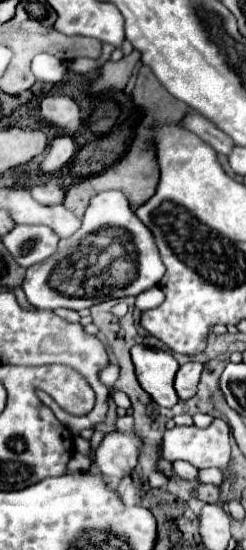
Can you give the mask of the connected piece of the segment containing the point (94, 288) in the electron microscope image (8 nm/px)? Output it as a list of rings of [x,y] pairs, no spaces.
[[[107,190],[91,198],[81,228],[73,236],[63,238],[53,256],[27,268],[21,288],[27,296],[27,302],[35,308],[81,310],[105,300],[137,296],[143,290],[157,286],[163,274],[165,266],[159,258],[159,250],[151,232],[143,222],[137,220],[123,192]]]

